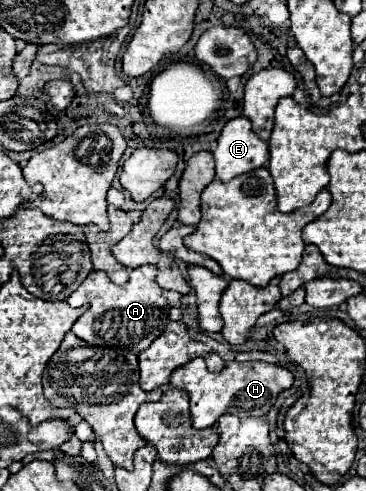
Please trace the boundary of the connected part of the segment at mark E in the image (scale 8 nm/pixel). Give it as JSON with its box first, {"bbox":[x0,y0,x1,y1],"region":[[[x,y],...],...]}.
{"bbox":[214,117,268,181],"region":[[[236,117],[224,125],[214,159],[216,179],[230,181],[236,175],[264,167],[268,163],[268,143],[258,139],[246,117]]]}

